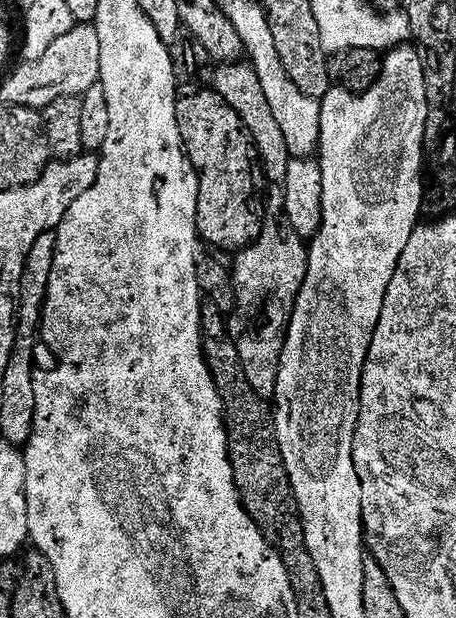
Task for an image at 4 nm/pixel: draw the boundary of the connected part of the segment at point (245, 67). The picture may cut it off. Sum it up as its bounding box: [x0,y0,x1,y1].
[213,63,291,187]

